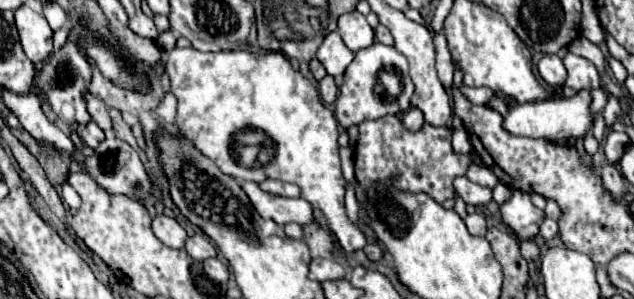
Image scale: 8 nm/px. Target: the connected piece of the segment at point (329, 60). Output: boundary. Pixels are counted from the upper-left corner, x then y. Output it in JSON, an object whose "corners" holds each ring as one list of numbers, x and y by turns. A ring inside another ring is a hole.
{"corners":[[330,32,324,38,322,46,318,48,316,58,322,62,326,72,336,78,336,76,342,76,344,70,348,68,348,64,354,60,354,52,350,52,346,48,346,44,342,42,338,32]]}

